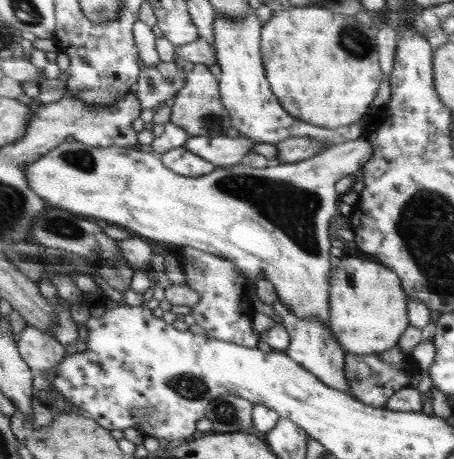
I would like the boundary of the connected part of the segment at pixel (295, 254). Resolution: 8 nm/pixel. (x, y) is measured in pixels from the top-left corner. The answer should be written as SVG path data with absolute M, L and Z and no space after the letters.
M363 134L358 139L334 144L322 153L296 163L271 163L262 169L242 164L217 166L208 175L184 177L165 166L162 157L156 153L126 146L97 148L68 136L68 141L64 140L47 155L39 156L36 163L28 164L27 179L31 189L48 201L50 207L114 223L148 241L189 246L227 258L235 262L246 277L272 282L278 290L278 299L296 316L314 316L330 327L330 223L334 223L332 219L338 213L338 192L334 185L343 177L352 175L356 169L362 169L374 155L372 141L368 141Z

